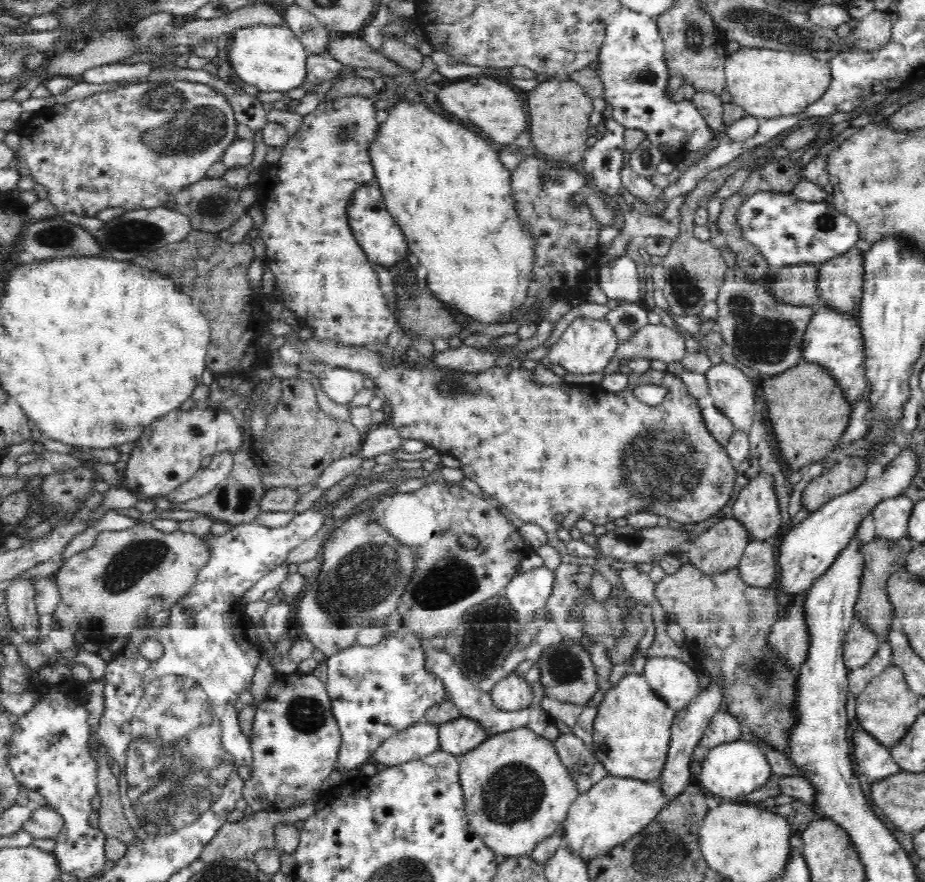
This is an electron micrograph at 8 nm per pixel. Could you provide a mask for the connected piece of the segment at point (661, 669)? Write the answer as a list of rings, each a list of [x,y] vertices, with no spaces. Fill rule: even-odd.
[[[647,658],[643,676],[653,693],[675,711],[691,703],[701,690],[697,673],[676,658]]]

